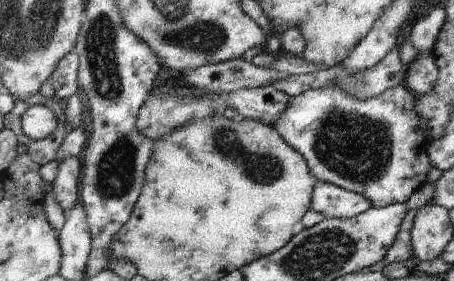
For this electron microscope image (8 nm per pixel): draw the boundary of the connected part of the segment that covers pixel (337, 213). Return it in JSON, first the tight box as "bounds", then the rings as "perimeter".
{"bounds":[310,180,371,219],"perimeter":[[[321,180],[315,182],[310,209],[318,211],[326,219],[351,219],[371,207],[371,202],[365,196],[332,183]]]}

